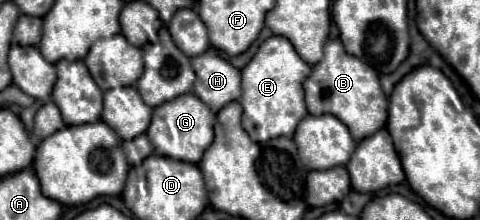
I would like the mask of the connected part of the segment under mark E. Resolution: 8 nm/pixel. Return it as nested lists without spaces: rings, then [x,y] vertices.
[[[271,35],[259,45],[253,59],[241,69],[243,95],[239,103],[243,105],[243,129],[257,143],[265,143],[273,137],[293,137],[293,129],[307,115],[303,81],[311,73],[311,67],[299,57],[289,39]]]

